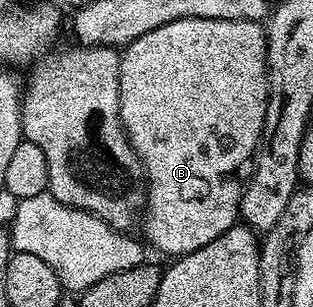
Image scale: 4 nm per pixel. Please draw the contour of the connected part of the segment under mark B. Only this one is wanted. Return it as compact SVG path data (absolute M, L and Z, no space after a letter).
M186 18L178 22L170 22L166 26L158 26L158 30L150 30L150 34L142 34L142 38L138 38L123 49L120 58L120 121L124 124L124 132L128 136L130 146L144 164L148 190L142 213L142 228L144 224L143 239L148 244L152 243L160 252L169 252L169 257L179 258L187 252L193 252L214 242L214 238L218 238L237 223L240 214L240 195L244 193L244 184L236 179L239 178L240 171L244 167L245 171L255 157L256 148L260 144L260 135L264 129L267 101L268 34L265 25L255 20Z

